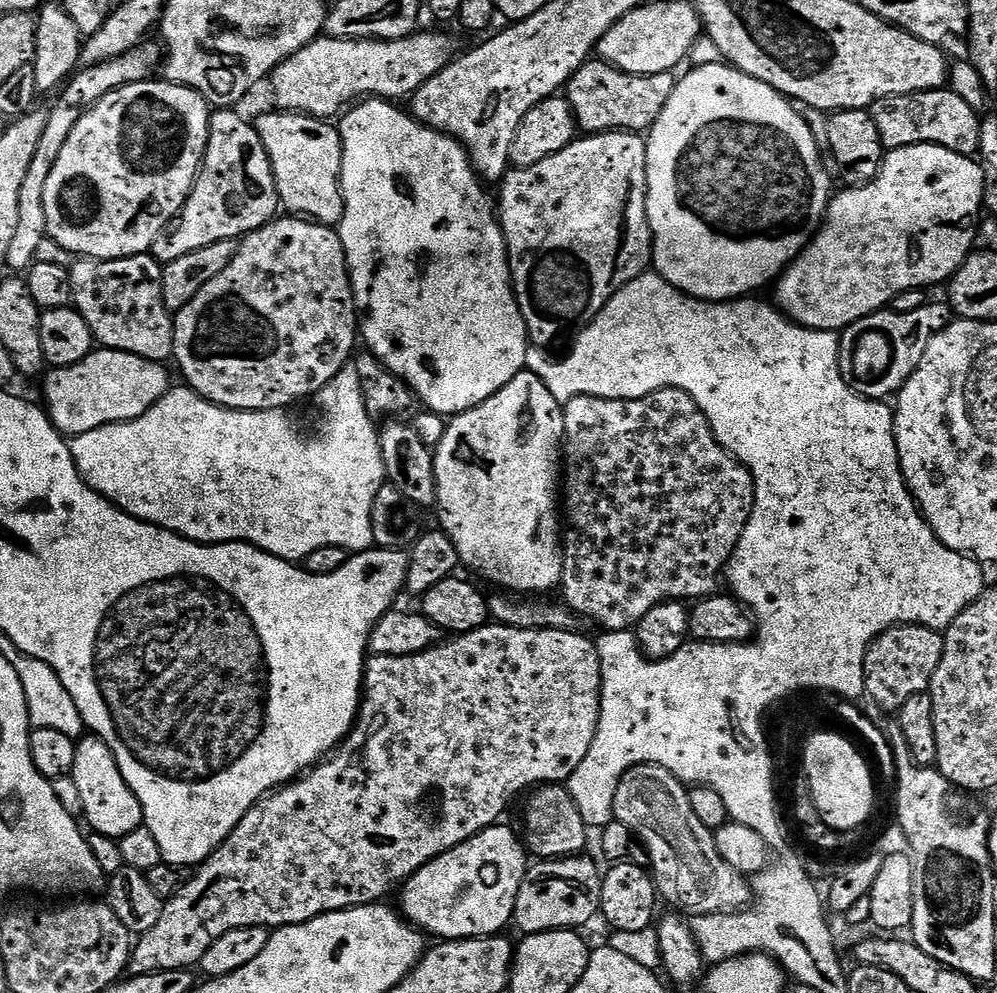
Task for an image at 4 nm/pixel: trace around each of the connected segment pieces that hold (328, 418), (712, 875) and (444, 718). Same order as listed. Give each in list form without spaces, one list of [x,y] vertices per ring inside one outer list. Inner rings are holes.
[[[349,362],[342,370],[338,370],[338,374],[334,374],[334,378],[326,382],[326,386],[322,386],[320,392],[315,393],[315,400],[317,406],[320,407],[320,417],[316,420],[316,433],[311,436],[310,433],[303,432],[287,416],[289,414],[287,411],[235,412],[233,408],[221,408],[218,404],[212,404],[190,387],[172,386],[169,387],[167,394],[158,398],[158,402],[154,402],[154,406],[150,406],[150,410],[146,410],[146,414],[121,424],[107,424],[98,430],[90,430],[81,436],[71,437],[72,457],[78,466],[80,477],[94,491],[105,496],[111,504],[122,509],[127,516],[165,528],[167,532],[184,536],[198,544],[253,544],[255,548],[261,548],[263,552],[269,552],[270,555],[289,562],[302,562],[310,554],[314,554],[314,550],[322,550],[322,546],[338,546],[346,549],[350,554],[366,552],[373,547],[374,498],[378,498],[378,490],[385,484],[386,477],[380,449],[380,434],[372,416],[366,410],[366,402],[362,398],[362,382],[358,382],[358,370],[355,363]]]
[[[657,764],[636,765],[635,776],[636,796],[617,795],[614,816],[630,826],[647,848],[651,871],[658,874],[655,877],[657,893],[674,907],[685,908],[692,916],[749,907],[754,900],[751,883],[718,854],[713,829],[702,826],[694,810],[690,810],[689,789],[673,772]]]
[[[489,622],[473,632],[453,635],[433,648],[427,648],[425,652],[409,656],[372,656],[364,666],[360,714],[346,739],[315,768],[308,769],[291,784],[285,784],[257,802],[216,851],[195,869],[194,875],[181,886],[178,894],[164,901],[164,909],[157,924],[139,933],[133,943],[127,975],[154,974],[158,970],[195,969],[202,954],[206,954],[206,950],[210,950],[210,946],[214,946],[222,934],[230,934],[230,930],[275,930],[305,924],[322,914],[383,901],[388,898],[384,896],[390,895],[392,891],[393,895],[419,868],[443,852],[449,852],[454,846],[466,842],[471,836],[476,836],[483,828],[493,827],[499,821],[496,819],[507,810],[508,803],[519,792],[527,793],[537,786],[571,781],[581,771],[583,764],[580,763],[583,760],[585,763],[592,751],[596,728],[600,725],[602,690],[600,650],[595,639],[587,640],[582,633],[576,631],[567,628],[511,628],[505,624]]]

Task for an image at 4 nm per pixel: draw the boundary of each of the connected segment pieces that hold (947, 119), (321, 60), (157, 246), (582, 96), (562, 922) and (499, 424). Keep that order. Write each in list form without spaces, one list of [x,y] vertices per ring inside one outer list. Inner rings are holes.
[[[947,87],[898,94],[875,100],[871,106],[874,126],[882,138],[885,149],[905,148],[915,144],[937,144],[963,156],[975,157],[979,150],[981,113],[974,111],[958,94]]]
[[[417,31],[406,40],[335,40],[324,34],[311,40],[302,50],[286,58],[270,77],[275,107],[285,112],[299,112],[317,118],[336,118],[353,102],[365,98],[379,98],[389,102],[411,97],[427,80],[434,78],[446,65],[451,64],[458,55],[456,44],[447,40],[442,33]]]
[[[236,110],[213,111],[208,121],[208,145],[200,164],[200,172],[196,175],[196,184],[181,208],[180,215],[164,235],[152,244],[150,254],[161,265],[165,265],[174,258],[182,258],[182,254],[194,254],[194,250],[202,250],[202,246],[210,246],[214,242],[239,241],[249,232],[257,232],[263,224],[269,224],[277,215],[276,208],[278,212],[274,170],[270,166],[266,146],[262,146],[262,138],[258,138],[255,127],[249,121],[247,124]]]
[[[596,58],[584,64],[568,81],[566,99],[576,116],[581,133],[627,130],[640,134],[651,129],[658,114],[662,114],[670,94],[676,88],[676,82],[677,77],[672,72],[639,76],[623,72],[622,69]]]
[[[588,854],[533,863],[524,873],[518,898],[514,902],[512,918],[515,927],[520,927],[521,933],[530,936],[539,932],[556,932],[560,928],[583,929],[583,924],[597,919],[603,885],[602,868]]]
[[[530,371],[519,372],[511,382],[506,386],[502,386],[502,390],[498,390],[498,394],[494,394],[490,398],[486,398],[486,402],[482,402],[478,406],[474,406],[470,410],[460,413],[458,416],[451,417],[448,420],[448,429],[446,434],[442,434],[442,442],[438,442],[438,446],[434,450],[432,461],[434,462],[434,474],[436,475],[436,503],[435,507],[440,508],[440,524],[439,527],[447,534],[454,542],[454,546],[460,555],[461,565],[466,569],[473,568],[480,576],[485,576],[492,584],[497,584],[497,589],[507,590],[512,594],[548,594],[551,588],[559,589],[564,579],[564,549],[562,547],[562,512],[558,507],[558,493],[562,488],[562,445],[564,442],[564,410],[558,401],[554,398],[554,394],[550,394],[550,390],[546,390],[546,386],[534,373]]]

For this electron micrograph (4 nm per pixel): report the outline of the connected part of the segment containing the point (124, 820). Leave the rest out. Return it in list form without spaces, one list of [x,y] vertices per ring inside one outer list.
[[[88,734],[77,743],[71,778],[82,798],[83,819],[88,820],[92,832],[119,838],[143,825],[144,807],[138,802],[134,790],[130,790],[126,778],[122,778],[122,770],[118,770],[110,746],[106,746],[99,736]]]

